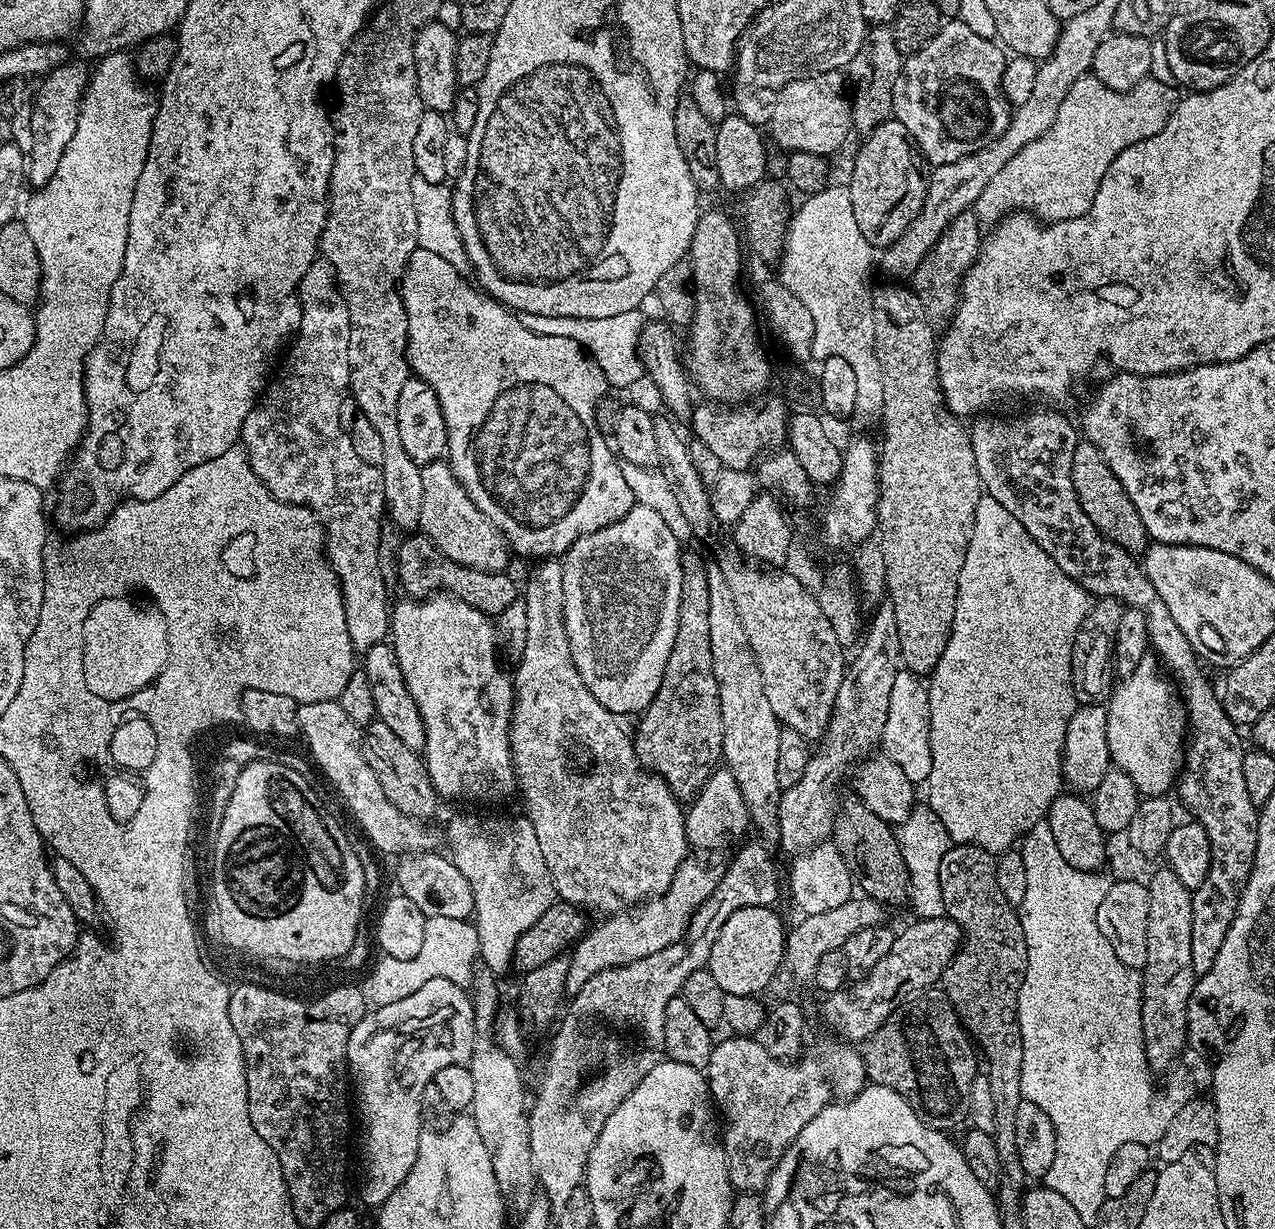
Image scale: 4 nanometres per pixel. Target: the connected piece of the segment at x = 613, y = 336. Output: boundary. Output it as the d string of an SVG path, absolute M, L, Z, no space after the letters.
M635 308L634 310L626 310L626 314L614 314L611 318L550 318L546 314L530 314L529 312L521 312L519 317L522 326L526 326L526 330L530 330L534 334L546 334L546 338L570 338L576 346L579 346L591 357L599 375L611 387L613 384L620 390L627 390L632 382L646 375L638 353L640 335L646 323L646 316L643 316L642 313L640 308Z

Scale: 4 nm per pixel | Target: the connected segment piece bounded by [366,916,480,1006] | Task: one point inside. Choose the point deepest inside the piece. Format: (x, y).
(450, 950)

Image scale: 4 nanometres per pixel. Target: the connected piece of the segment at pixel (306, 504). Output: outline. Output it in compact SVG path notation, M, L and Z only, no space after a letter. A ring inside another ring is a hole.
M323 258L315 260L310 266L310 270L306 270L306 274L302 274L302 282L298 286L296 293L300 296L300 327L291 341L290 347L287 349L287 352L289 351L288 357L286 357L287 352L283 357L283 360L285 359L284 365L282 365L282 360L279 367L275 369L274 375L269 379L268 386L264 389L260 399L257 400L256 405L250 410L250 414L244 423L244 428L240 432L240 440L242 441L243 448L246 450L248 461L254 470L254 474L258 474L258 478L266 486L266 490L270 490L270 494L274 494L274 498L278 498L283 504L300 504L304 508L309 508L320 519L320 525L324 528L328 562L332 565L332 569L338 578L340 589L342 590L342 602L346 610L346 630L350 630L350 642L353 649L357 653L363 654L368 652L375 644L385 643L386 637L390 632L390 599L388 600L390 589L382 582L382 570L378 570L380 526L386 520L382 474L379 468L370 466L370 462L362 462L362 458L358 458L354 446L350 446L350 438L348 437L345 421L340 421L340 411L344 408L344 396L346 400L350 392L350 370L352 369L348 361L350 310L346 306L346 298L342 298L342 294L340 293L334 266L330 266L328 261Z

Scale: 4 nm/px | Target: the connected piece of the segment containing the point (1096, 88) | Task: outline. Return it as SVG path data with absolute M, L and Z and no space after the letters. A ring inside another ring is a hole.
M1091 74L1078 78L1078 82L1066 90L1066 98L1062 98L1062 106L1058 106L1054 126L1050 126L1042 138L1022 146L1022 150L1018 150L1018 154L1014 154L1014 158L1010 158L1010 162L1006 162L1006 166L990 178L990 182L986 182L986 190L978 194L974 205L976 215L985 225L992 226L1017 210L1031 212L1044 222L1070 220L1086 214L1094 202L1094 194L1098 194L1098 186L1106 170L1110 170L1110 162L1114 162L1122 150L1134 146L1134 142L1154 138L1154 134L1166 126L1176 108L1177 99L1178 92L1173 85L1158 82L1151 74L1129 92L1110 90L1110 86L1098 82L1098 78Z

